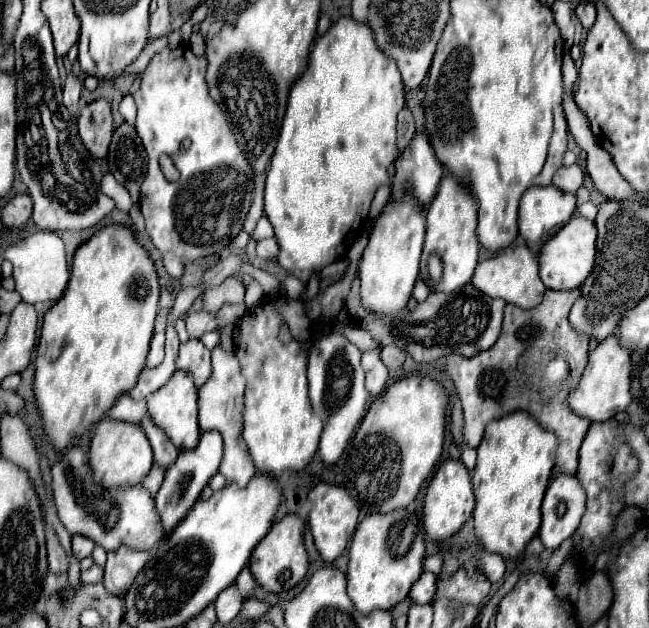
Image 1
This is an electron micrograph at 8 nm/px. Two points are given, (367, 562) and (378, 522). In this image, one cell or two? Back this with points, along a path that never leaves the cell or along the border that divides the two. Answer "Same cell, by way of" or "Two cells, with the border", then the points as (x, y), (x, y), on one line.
Same cell, by way of (377, 542)

